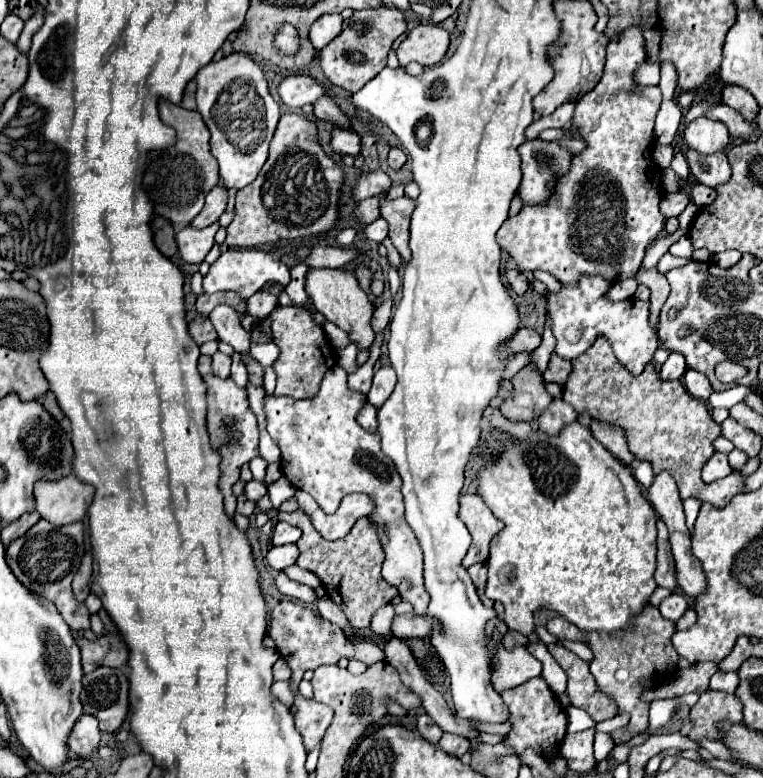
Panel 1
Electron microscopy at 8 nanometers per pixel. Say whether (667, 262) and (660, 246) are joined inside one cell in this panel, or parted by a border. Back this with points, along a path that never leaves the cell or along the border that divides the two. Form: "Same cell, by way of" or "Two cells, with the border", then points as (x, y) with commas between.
Two cells, with the border (657, 267), (659, 260), (666, 253), (668, 253)

